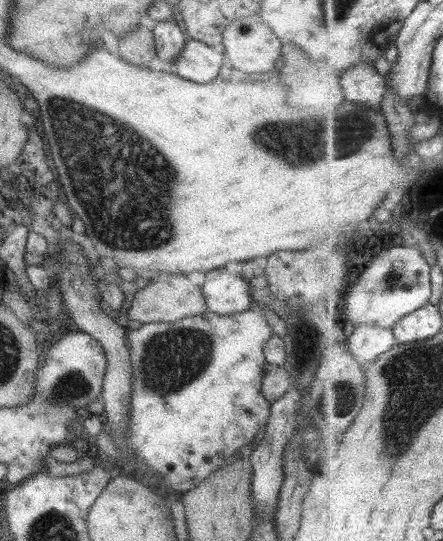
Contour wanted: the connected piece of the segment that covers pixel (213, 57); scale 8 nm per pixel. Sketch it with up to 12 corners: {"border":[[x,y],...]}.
{"border":[[187,38],[173,73],[203,84],[217,78],[225,54]]}

